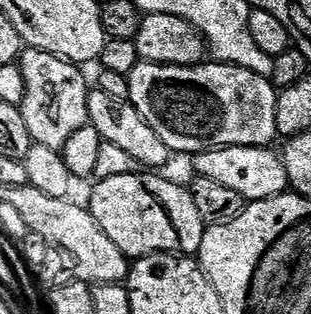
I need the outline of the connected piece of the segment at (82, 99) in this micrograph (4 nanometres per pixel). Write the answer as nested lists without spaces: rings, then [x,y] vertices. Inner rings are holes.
[[[27,48],[21,54],[20,64],[24,75],[25,89],[24,99],[20,106],[24,115],[24,127],[28,127],[28,135],[33,144],[52,147],[60,151],[68,143],[68,139],[72,139],[72,135],[76,135],[76,131],[83,129],[90,119],[88,99],[91,86],[86,85],[86,77],[82,74],[85,72],[79,66],[73,65],[71,61],[60,59],[48,51],[32,48]]]

